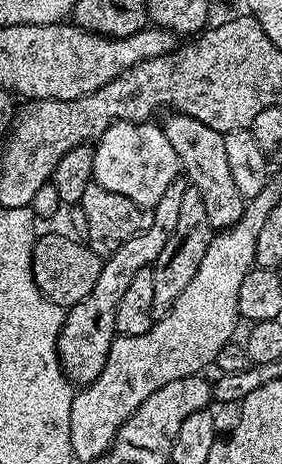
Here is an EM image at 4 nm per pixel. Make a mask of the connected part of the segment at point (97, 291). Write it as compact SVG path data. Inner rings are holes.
M178 176L174 179L170 188L162 192L162 200L158 200L158 204L151 207L150 228L146 228L146 232L142 232L138 237L126 240L126 244L122 244L118 252L103 259L104 267L98 276L98 284L94 284L90 296L86 296L86 300L78 304L67 307L56 351L65 376L77 387L83 388L98 380L98 372L102 372L106 364L112 339L117 337L114 316L118 312L118 300L122 300L122 295L126 293L126 288L130 280L134 280L135 274L149 269L162 252L162 248L166 248L166 240L170 240L174 228L178 228L178 211L182 205L182 196L188 187L189 183L183 177Z

